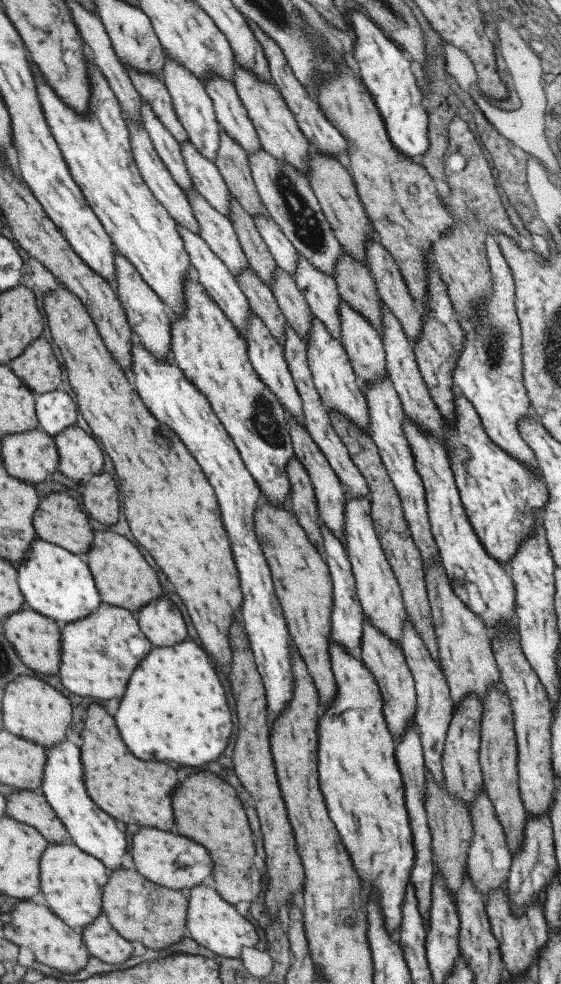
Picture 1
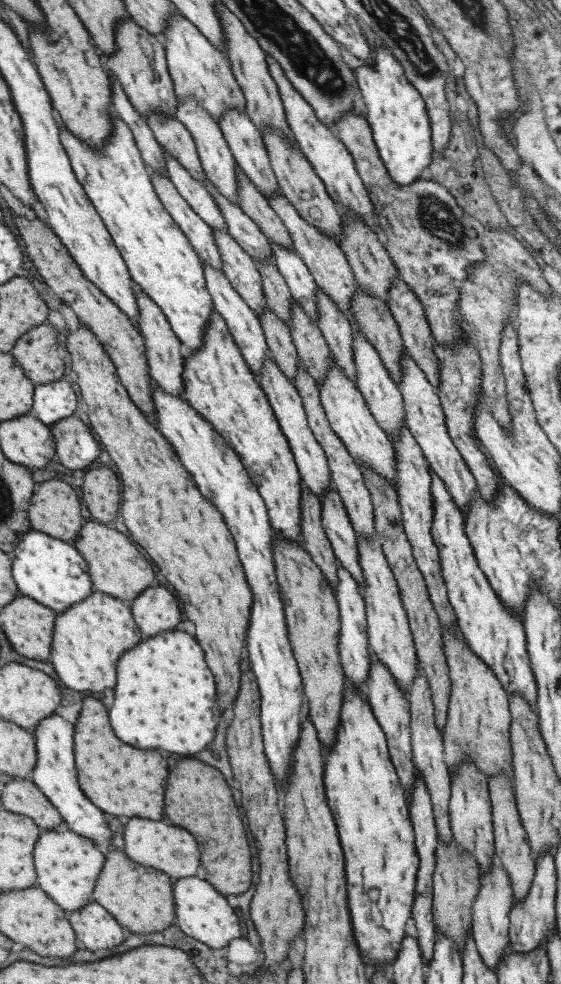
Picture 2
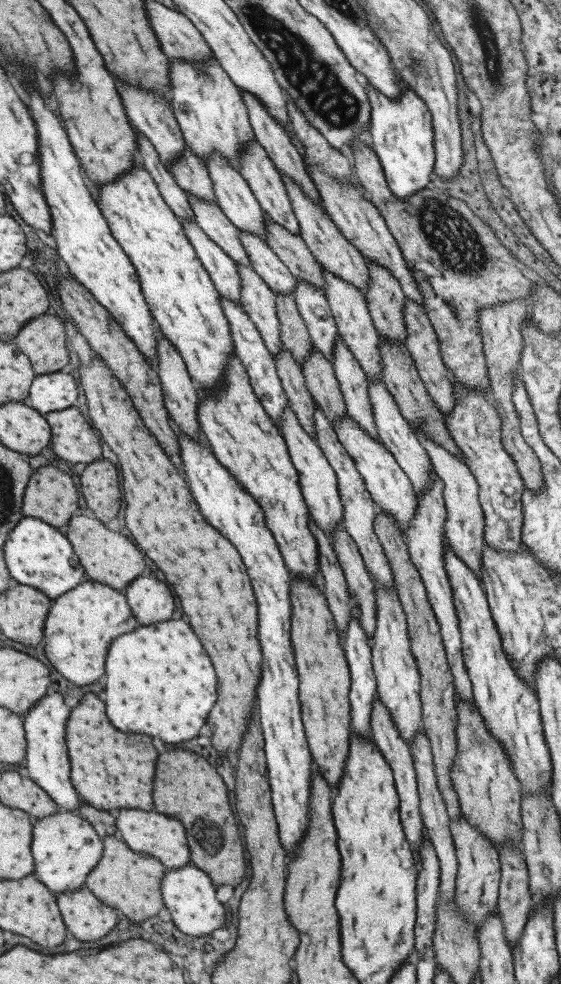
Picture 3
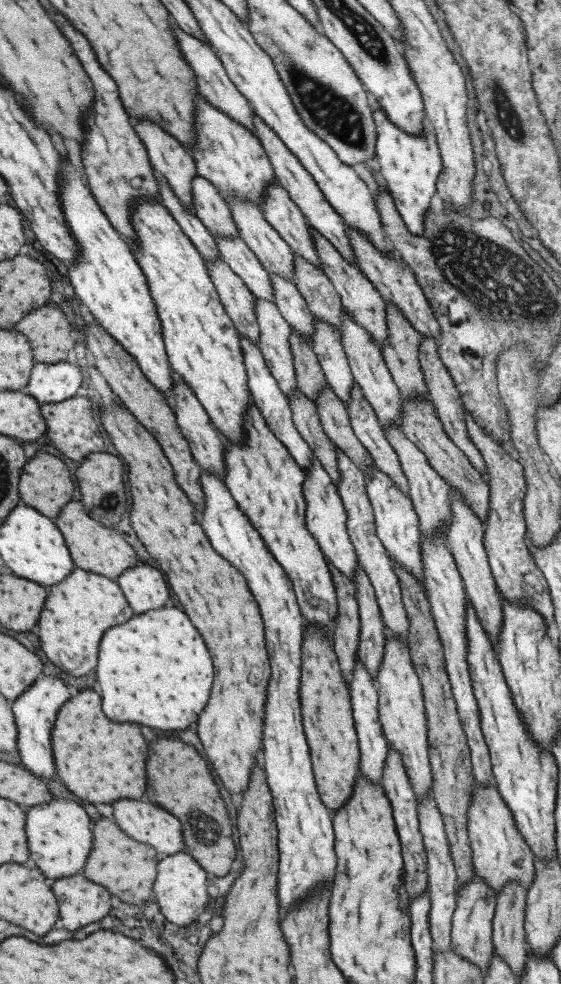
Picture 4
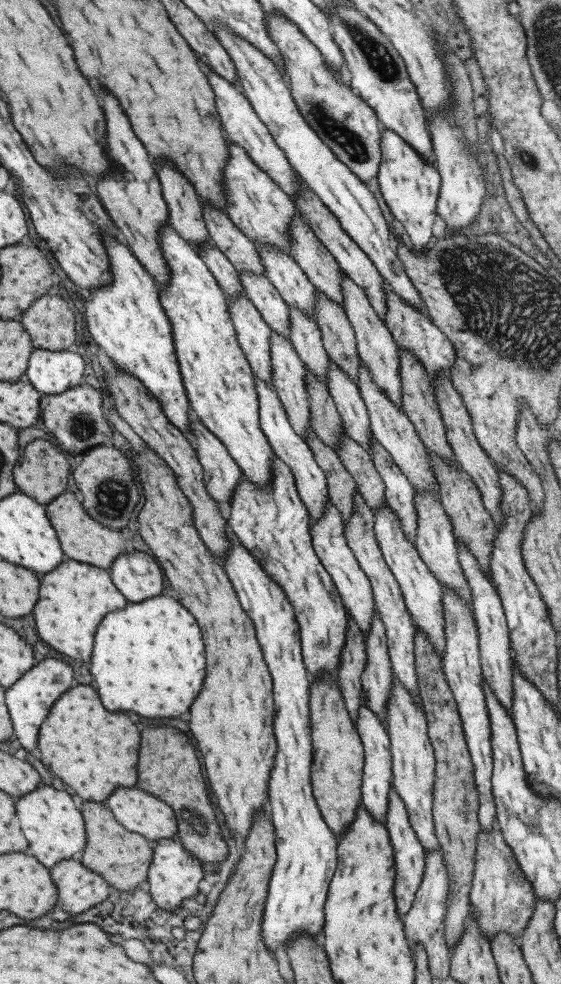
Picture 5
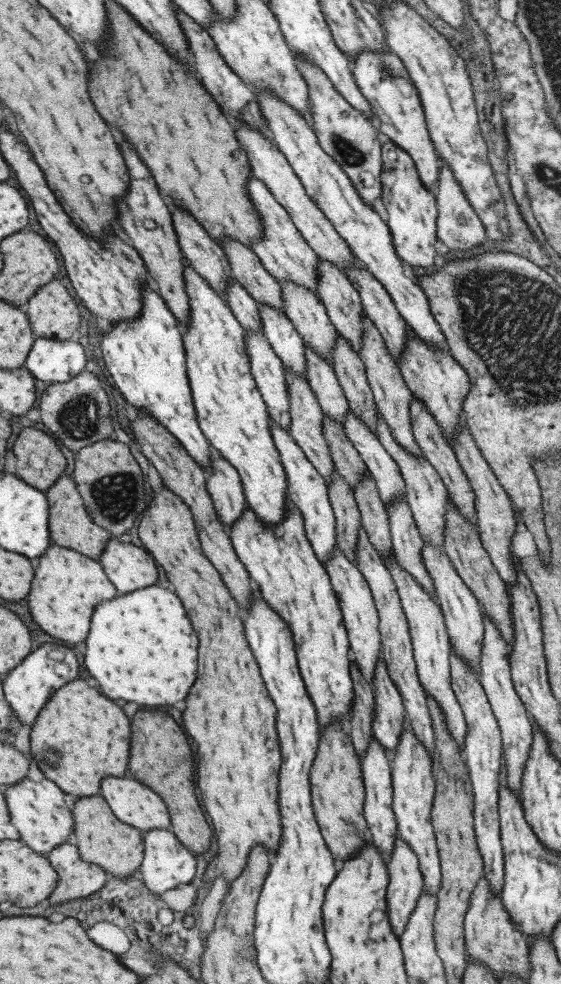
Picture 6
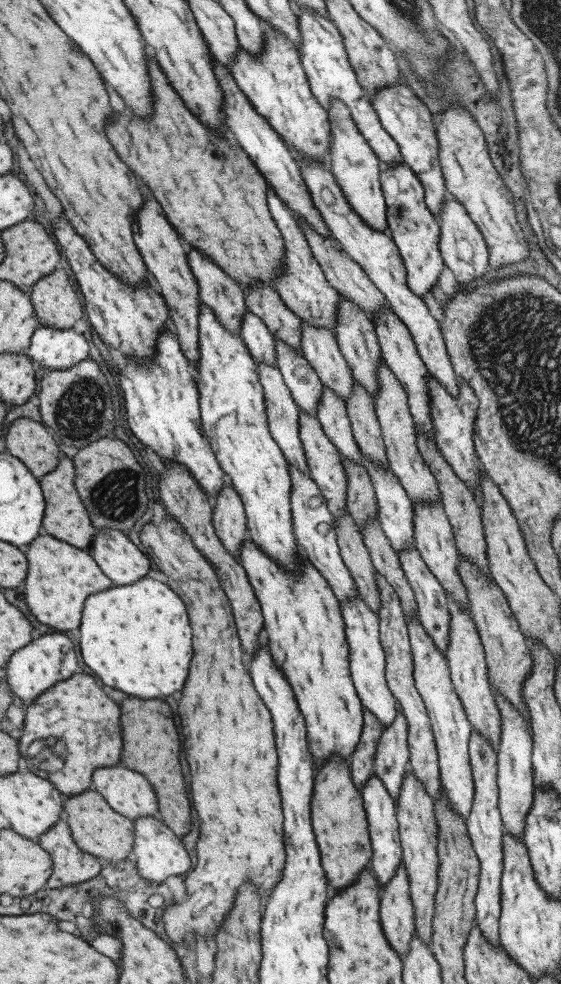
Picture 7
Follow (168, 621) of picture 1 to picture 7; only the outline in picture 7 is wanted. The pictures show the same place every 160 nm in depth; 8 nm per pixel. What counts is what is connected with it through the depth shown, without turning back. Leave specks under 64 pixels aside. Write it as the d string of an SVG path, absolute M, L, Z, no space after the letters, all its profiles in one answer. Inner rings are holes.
M96 530L88 553L112 585L129 585L152 574L147 555L141 553L121 531Z

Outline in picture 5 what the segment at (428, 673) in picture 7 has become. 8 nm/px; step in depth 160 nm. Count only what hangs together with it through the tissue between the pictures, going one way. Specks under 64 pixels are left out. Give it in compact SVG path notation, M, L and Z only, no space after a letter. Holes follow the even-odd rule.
M385 503L375 512L373 519L372 530L377 547L388 566L389 572L397 582L404 605L412 618L413 626L426 634L429 644L433 646L433 652L441 660L445 652L444 618L441 604L442 588L437 584L437 580L433 578L433 574L427 570L428 568L417 554L414 544L411 544L409 540L405 540L405 534L401 531L401 524L399 524L397 516L393 516L393 512L389 512L389 508Z

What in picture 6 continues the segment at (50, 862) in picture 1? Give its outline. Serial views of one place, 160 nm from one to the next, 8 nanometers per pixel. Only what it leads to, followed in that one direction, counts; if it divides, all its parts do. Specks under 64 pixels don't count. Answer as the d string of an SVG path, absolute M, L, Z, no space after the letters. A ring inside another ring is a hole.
M24 777L11 786L3 787L2 793L10 823L19 833L19 841L33 852L46 856L56 846L72 841L71 810L65 804L65 793L54 782L45 778L40 782L34 782Z

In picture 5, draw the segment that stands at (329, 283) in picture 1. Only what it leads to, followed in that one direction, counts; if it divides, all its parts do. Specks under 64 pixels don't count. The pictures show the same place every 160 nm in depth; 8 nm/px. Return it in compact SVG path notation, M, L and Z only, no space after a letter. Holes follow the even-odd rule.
M371 434L370 458L375 470L384 482L384 503L397 516L405 540L415 544L416 514L413 504L415 490L399 467L392 461L391 455L377 442Z

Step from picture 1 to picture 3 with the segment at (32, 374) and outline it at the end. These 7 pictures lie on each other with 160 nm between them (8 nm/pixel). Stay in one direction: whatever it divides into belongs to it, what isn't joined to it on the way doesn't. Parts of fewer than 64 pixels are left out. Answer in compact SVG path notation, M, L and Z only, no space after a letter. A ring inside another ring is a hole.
M43 314L25 323L12 338L11 341L17 350L20 350L29 359L30 367L36 375L64 370L70 365L63 328L64 324L59 316Z

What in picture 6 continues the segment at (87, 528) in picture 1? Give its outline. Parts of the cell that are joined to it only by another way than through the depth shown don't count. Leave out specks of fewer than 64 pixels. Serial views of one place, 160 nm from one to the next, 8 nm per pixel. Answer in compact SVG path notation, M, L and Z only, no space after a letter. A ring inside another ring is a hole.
M28 426L10 441L15 456L13 474L31 488L44 493L63 474L65 459L53 439Z

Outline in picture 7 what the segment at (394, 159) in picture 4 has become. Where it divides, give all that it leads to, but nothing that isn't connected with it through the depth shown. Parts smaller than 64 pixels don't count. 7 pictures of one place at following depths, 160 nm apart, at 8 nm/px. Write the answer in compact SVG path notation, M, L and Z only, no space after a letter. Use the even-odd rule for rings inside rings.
M403 162L382 166L379 174L380 189L386 210L387 233L397 247L401 262L406 270L406 285L422 298L435 285L443 268L438 249L438 220L424 203L424 190L412 170Z

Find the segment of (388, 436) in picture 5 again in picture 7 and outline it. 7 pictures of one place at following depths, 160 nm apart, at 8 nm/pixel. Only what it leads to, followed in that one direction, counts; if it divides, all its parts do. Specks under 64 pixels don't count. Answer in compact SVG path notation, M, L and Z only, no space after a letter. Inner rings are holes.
M413 503L412 507L414 548L419 552L429 572L445 590L445 594L451 595L464 611L468 611L466 590L456 569L459 555L456 553L457 548L452 538L449 522L443 512L442 503Z

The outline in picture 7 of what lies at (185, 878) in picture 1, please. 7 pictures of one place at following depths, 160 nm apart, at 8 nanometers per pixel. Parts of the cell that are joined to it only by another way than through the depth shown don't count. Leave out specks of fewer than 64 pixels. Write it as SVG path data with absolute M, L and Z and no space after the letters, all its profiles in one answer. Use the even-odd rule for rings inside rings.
M121 765L97 768L91 780L91 788L125 818L133 821L140 816L156 816L156 794L142 774Z

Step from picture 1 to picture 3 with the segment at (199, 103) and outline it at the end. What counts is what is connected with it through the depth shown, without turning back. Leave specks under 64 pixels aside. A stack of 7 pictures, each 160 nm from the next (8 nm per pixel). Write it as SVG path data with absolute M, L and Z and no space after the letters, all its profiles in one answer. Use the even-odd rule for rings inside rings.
M213 153L206 161L207 161L206 170L207 170L207 173L209 174L209 179L211 179L211 184L212 184L212 189L214 194L214 202L221 209L221 212L223 212L223 214L231 221L231 224L233 224L233 226L236 226L238 230L257 235L260 239L263 239L264 243L266 244L265 231L264 231L264 220L266 215L261 210L259 203L256 201L256 198L253 196L253 193L248 188L248 185L245 183L245 180L243 180L243 178L238 174L236 170L233 170L233 168L229 166L229 162L227 162L228 160L223 155L220 155L219 153Z

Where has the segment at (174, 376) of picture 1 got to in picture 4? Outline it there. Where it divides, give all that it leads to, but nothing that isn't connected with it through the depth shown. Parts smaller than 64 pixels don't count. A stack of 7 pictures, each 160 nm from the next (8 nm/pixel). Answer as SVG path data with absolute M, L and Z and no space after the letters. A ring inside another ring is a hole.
M200 472L200 487L202 490L201 518L199 524L207 534L213 550L221 554L229 564L233 564L249 584L249 590L257 602L264 626L264 646L270 666L270 677L265 691L264 717L262 726L262 745L260 746L260 763L266 776L266 781L272 798L272 809L277 829L276 847L278 850L277 896L278 910L287 912L294 904L310 895L317 887L329 887L332 884L336 867L334 853L334 834L332 820L327 814L326 806L317 794L316 784L310 763L310 752L302 729L298 688L300 683L301 639L303 638L304 620L296 598L284 570L264 548L263 540L257 530L245 518L245 514L237 508L224 482L213 473Z

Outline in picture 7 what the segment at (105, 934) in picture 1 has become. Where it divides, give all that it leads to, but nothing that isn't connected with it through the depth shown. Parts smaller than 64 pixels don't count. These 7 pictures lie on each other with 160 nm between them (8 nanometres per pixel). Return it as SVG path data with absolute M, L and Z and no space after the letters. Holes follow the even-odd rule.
M63 810L58 821L40 836L37 843L49 853L52 860L52 871L44 884L46 888L61 888L87 882L100 873L102 861L83 852L74 843Z

